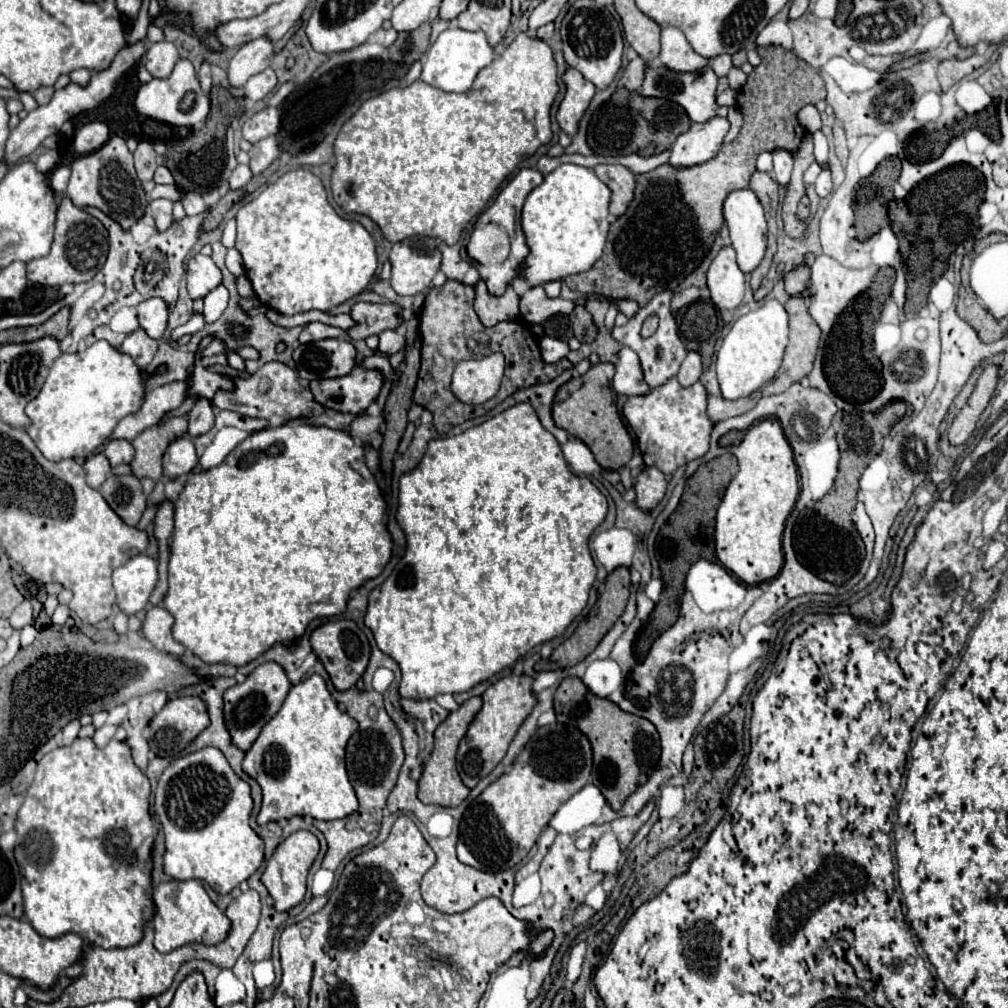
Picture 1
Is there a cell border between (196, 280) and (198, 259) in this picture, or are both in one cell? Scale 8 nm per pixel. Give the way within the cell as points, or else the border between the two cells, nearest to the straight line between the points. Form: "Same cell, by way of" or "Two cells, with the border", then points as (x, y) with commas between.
Same cell, by way of (202, 270)

